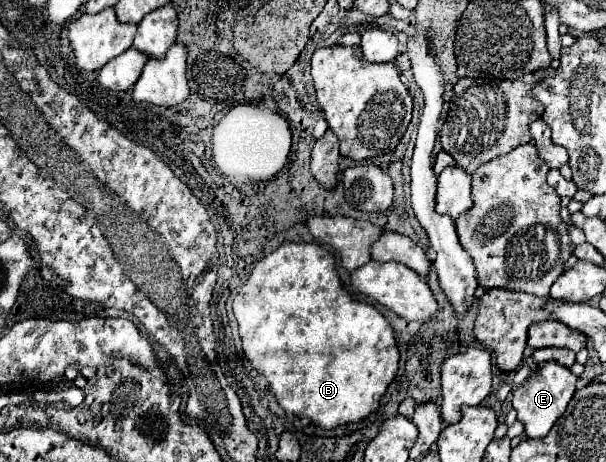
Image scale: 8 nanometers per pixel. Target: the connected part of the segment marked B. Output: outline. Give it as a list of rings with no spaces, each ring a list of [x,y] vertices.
[[[284,242],[280,248],[254,264],[254,270],[232,302],[238,320],[244,354],[266,380],[278,404],[308,418],[312,424],[332,430],[358,422],[374,414],[380,400],[398,372],[398,346],[386,318],[372,306],[356,302],[340,284],[334,268],[334,256],[320,244]]]

